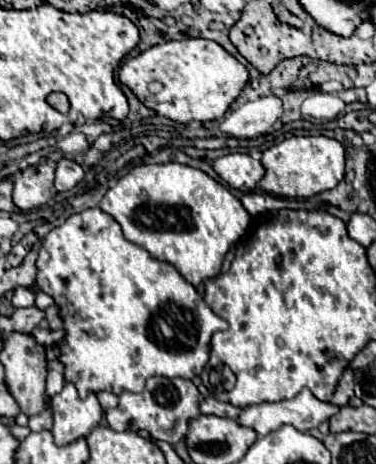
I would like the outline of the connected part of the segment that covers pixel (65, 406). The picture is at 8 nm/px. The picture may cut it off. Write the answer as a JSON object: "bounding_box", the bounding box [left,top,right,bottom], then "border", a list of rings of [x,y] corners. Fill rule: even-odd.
{"bounding_box":[51,384,103,446],"border":[[[65,384],[59,394],[51,398],[53,408],[53,440],[57,446],[75,442],[87,436],[103,418],[103,408],[95,394],[81,398],[73,384]]]}

